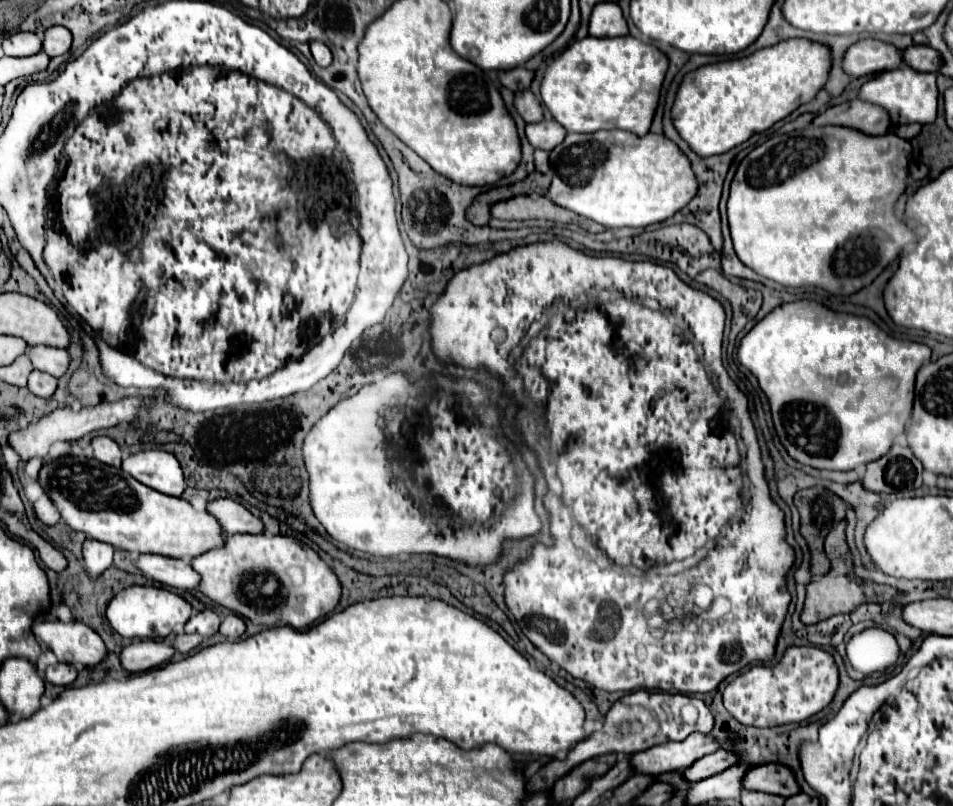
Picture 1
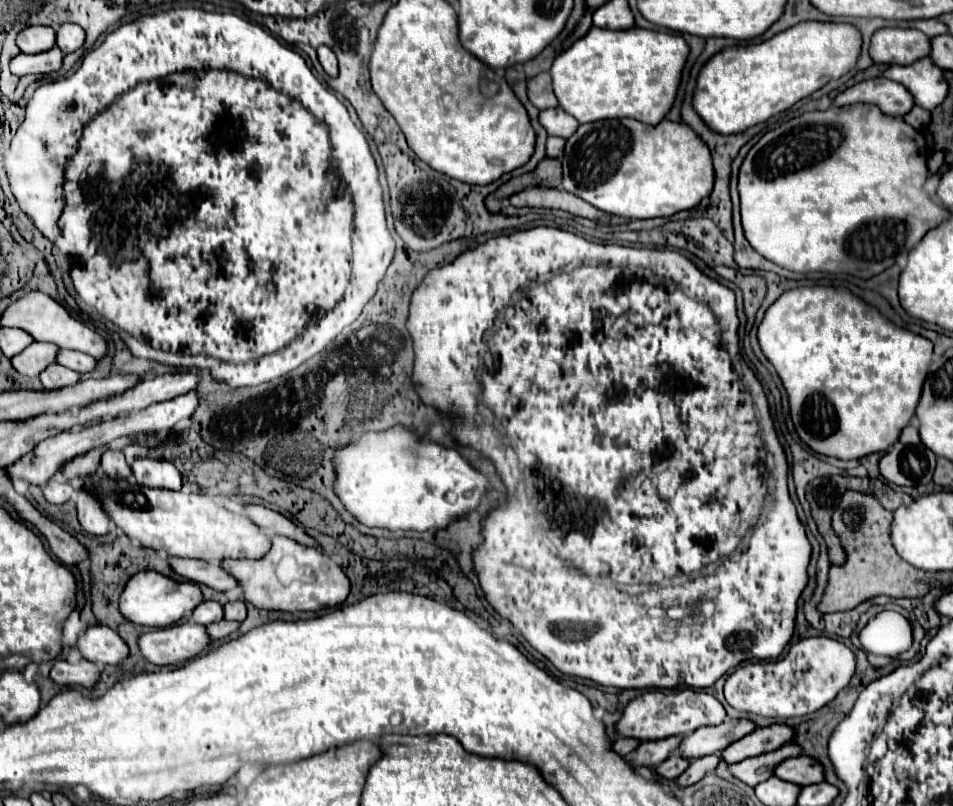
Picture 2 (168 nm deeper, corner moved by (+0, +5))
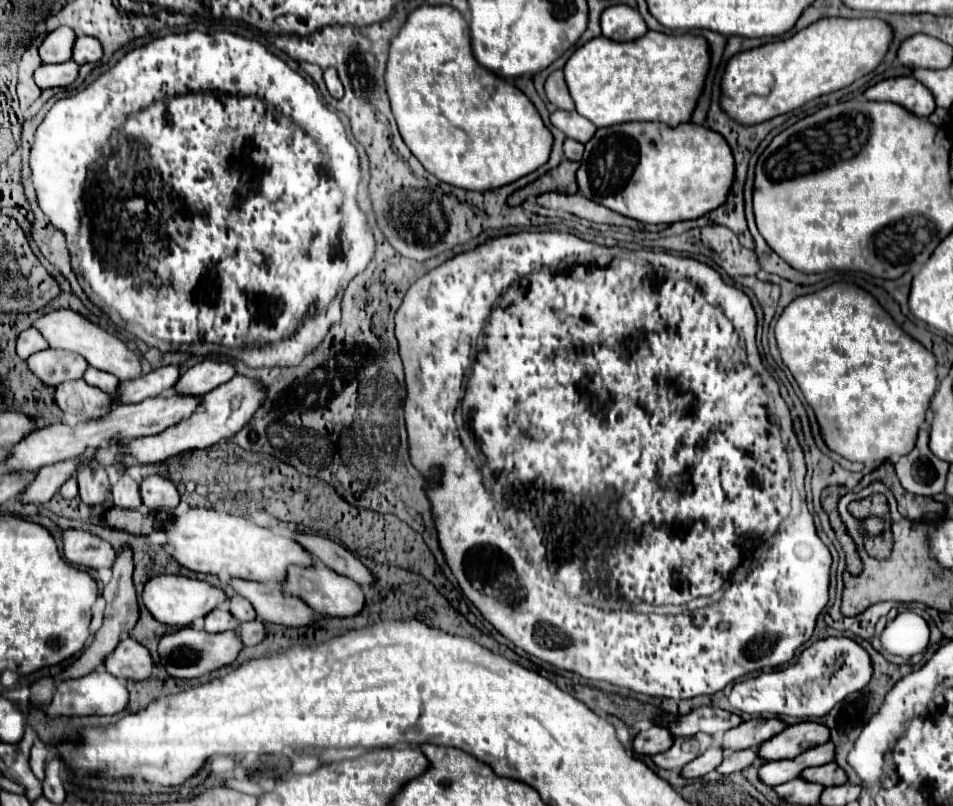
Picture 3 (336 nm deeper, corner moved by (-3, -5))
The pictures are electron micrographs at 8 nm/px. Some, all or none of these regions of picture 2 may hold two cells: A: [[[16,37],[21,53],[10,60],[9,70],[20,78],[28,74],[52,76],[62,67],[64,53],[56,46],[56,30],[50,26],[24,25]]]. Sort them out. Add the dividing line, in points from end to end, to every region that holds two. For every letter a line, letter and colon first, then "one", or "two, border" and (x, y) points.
A: two, border (55, 46), (41, 52), (21, 52)

